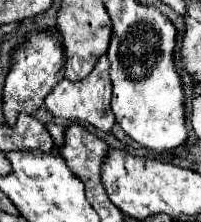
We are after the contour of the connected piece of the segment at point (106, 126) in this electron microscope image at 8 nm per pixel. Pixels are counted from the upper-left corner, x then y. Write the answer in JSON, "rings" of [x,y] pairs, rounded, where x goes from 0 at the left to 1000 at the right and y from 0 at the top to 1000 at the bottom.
{"rings":[[[517,243],[473,311],[413,356],[413,365],[294,365],[274,401],[224,437],[224,482],[274,518],[274,527],[323,527],[323,536],[383,536],[403,554],[463,563],[502,590],[542,590],[572,554],[562,509],[552,509],[552,365],[542,365],[542,270]]]}

